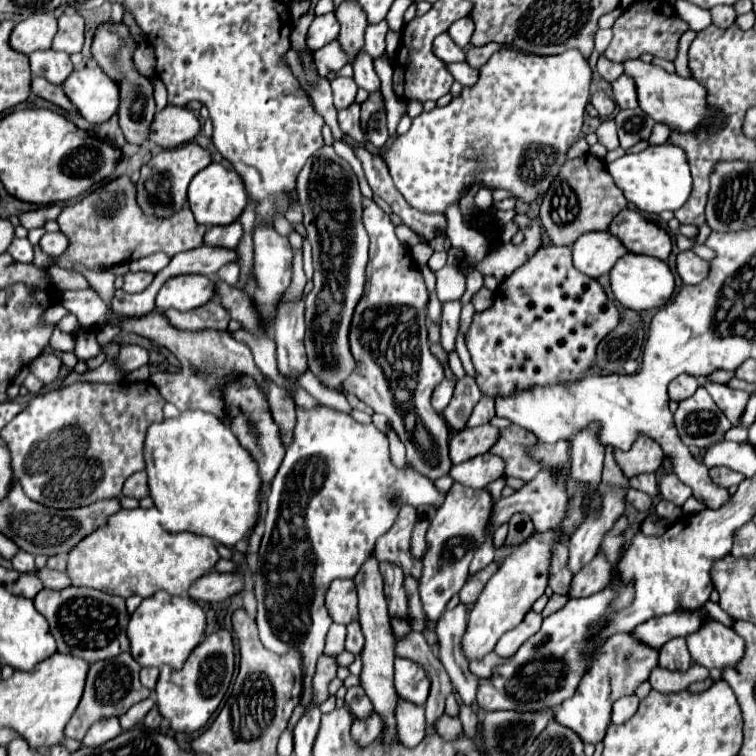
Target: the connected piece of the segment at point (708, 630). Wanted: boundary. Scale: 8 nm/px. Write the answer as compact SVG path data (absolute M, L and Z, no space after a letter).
M709 619L697 633L687 635L687 647L695 663L707 669L737 667L743 659L743 639L723 623Z

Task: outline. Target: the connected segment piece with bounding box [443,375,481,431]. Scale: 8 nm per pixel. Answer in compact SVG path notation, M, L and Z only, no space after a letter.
M465 377L457 381L455 393L451 397L451 403L445 407L443 417L455 431L463 431L467 427L467 419L475 407L475 403L481 399L479 385L475 383L473 377Z

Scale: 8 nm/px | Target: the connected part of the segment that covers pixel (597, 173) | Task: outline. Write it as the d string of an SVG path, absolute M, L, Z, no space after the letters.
M585 153L577 159L567 159L553 179L541 203L541 225L555 245L573 245L575 239L589 231L607 231L613 217L627 207L623 191L615 187L607 173L605 161Z

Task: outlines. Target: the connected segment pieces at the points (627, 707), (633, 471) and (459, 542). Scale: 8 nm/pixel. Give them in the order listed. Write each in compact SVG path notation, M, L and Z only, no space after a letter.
M635 695L617 699L613 703L613 723L625 723L625 721L629 721L635 715L637 707L639 707L639 699Z
M639 437L629 451L615 449L615 459L627 479L631 479L631 475L655 473L663 463L663 451L653 439Z
M453 483L453 487L445 497L445 503L431 519L431 527L427 531L429 551L421 559L423 577L419 583L419 593L429 623L435 623L441 617L449 599L465 585L473 553L483 545L487 537L487 527L493 515L493 501L495 499L487 489L469 489L459 483Z

